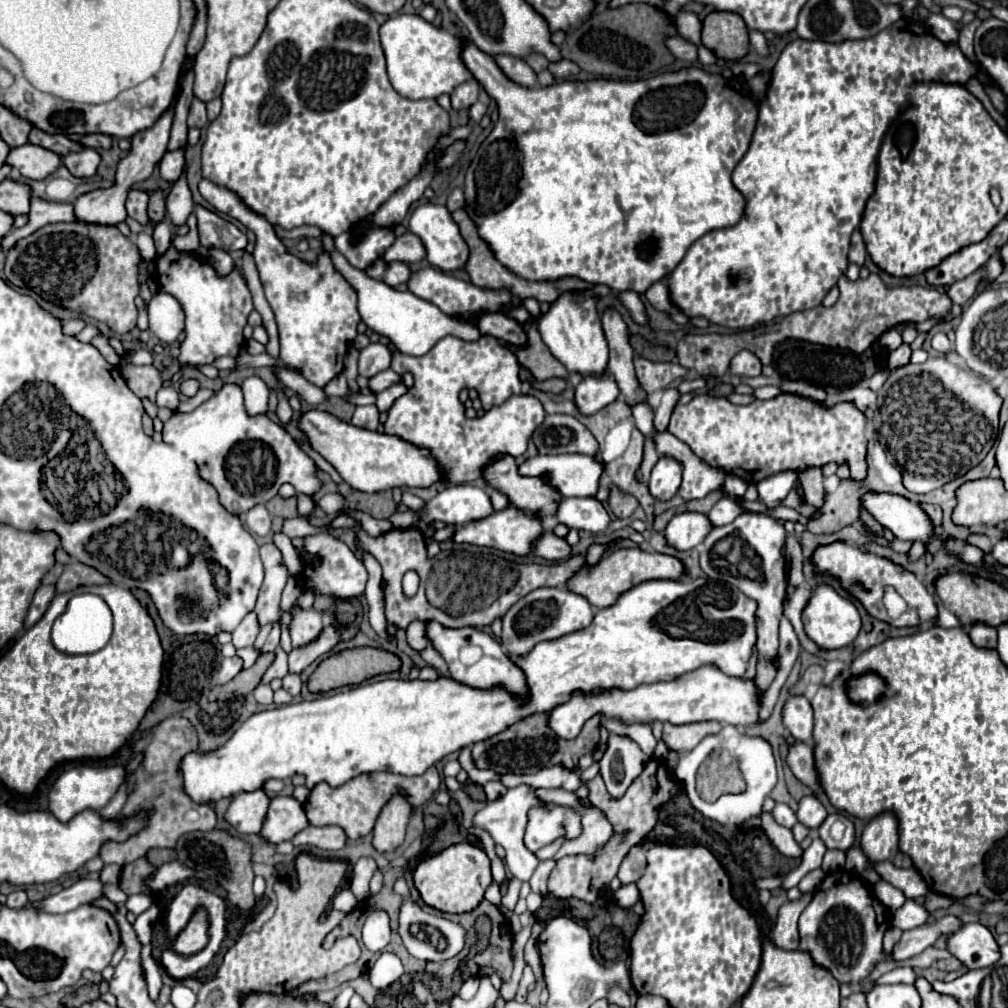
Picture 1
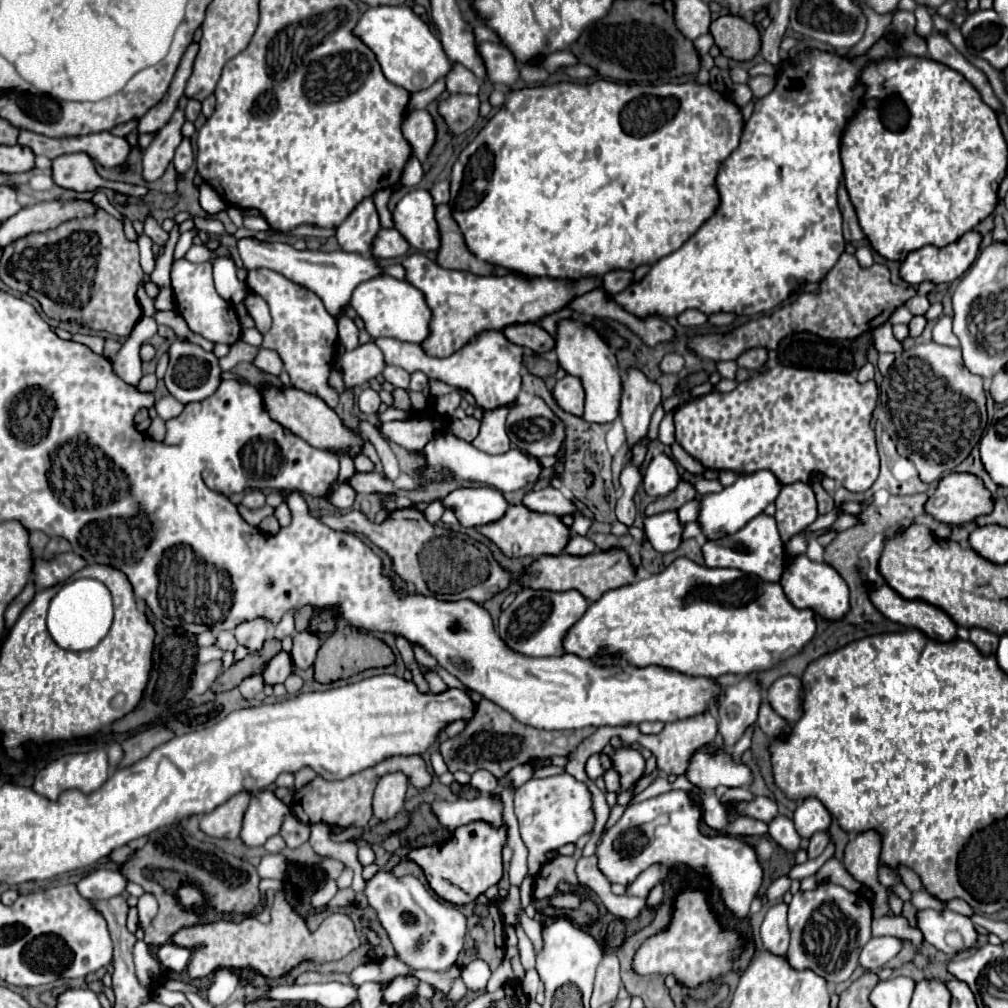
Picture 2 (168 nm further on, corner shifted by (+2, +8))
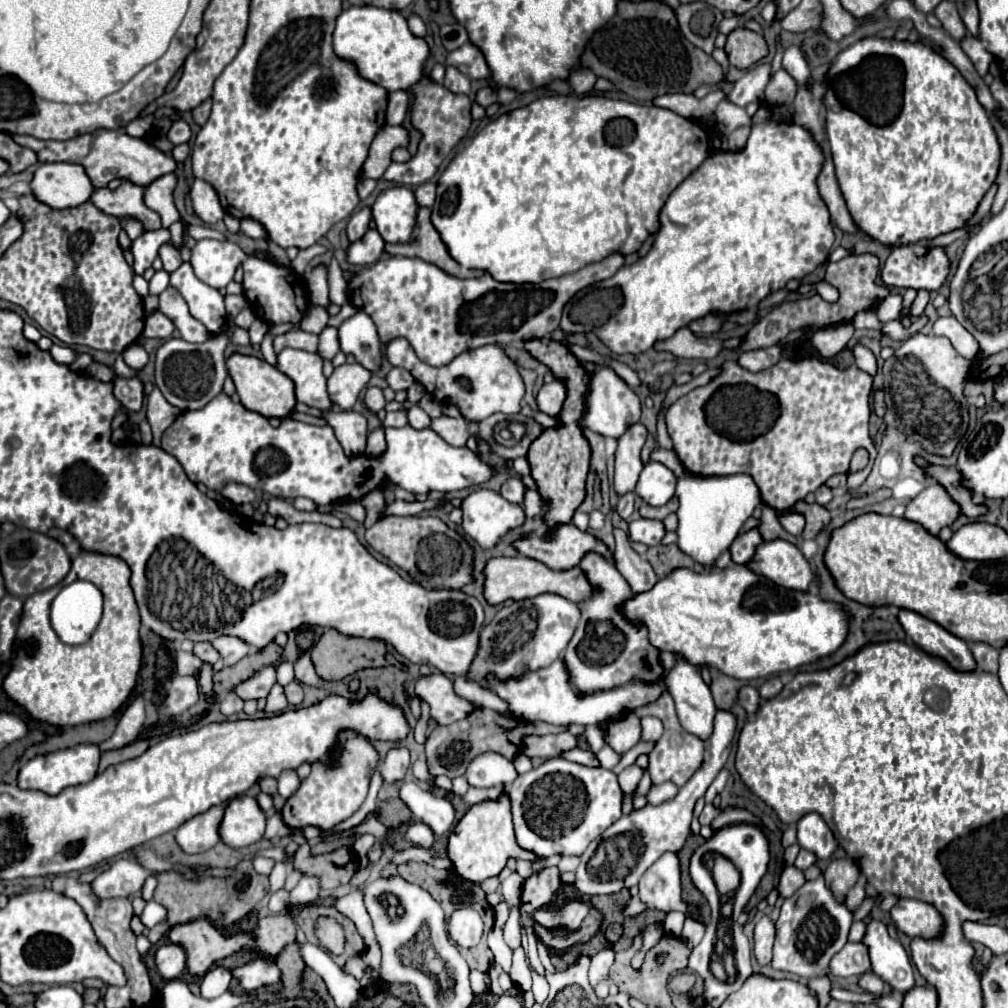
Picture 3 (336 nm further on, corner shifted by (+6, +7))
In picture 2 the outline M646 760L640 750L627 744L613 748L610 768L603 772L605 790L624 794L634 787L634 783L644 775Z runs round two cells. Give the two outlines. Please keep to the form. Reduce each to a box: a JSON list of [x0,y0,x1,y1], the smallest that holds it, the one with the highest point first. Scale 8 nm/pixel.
[[610,744,646,794],[602,768,619,792]]

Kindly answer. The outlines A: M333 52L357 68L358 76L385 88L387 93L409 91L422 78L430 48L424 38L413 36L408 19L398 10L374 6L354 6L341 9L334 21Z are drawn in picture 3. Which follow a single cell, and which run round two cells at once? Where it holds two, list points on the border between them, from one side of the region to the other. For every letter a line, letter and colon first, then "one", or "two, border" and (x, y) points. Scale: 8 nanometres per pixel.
A: one

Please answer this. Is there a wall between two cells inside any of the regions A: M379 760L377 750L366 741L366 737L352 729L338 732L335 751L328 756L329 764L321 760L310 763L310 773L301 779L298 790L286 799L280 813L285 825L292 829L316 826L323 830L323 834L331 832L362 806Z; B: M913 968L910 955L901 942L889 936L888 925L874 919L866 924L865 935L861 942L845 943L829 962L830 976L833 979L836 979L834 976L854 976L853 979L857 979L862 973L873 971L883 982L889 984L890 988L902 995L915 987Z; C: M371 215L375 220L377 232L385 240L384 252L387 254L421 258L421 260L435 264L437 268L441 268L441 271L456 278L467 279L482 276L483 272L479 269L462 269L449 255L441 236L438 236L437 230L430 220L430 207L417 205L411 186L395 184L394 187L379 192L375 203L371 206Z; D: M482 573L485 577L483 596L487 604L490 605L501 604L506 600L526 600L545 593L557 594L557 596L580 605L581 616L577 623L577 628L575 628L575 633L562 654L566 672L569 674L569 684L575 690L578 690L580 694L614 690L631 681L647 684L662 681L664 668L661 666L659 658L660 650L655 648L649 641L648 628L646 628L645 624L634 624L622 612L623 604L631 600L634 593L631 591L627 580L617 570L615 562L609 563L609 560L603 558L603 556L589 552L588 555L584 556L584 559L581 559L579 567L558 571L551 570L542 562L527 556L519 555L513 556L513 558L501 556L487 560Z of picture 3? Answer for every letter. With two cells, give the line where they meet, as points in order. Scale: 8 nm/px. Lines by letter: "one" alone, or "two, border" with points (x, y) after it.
A: one
B: two, border (860, 942), (867, 949), (871, 970)
C: two, border (420, 207), (416, 211), (414, 225), (408, 239), (402, 243), (386, 243)
D: two, border (577, 567), (584, 573), (585, 579), (592, 589), (590, 594), (580, 604)

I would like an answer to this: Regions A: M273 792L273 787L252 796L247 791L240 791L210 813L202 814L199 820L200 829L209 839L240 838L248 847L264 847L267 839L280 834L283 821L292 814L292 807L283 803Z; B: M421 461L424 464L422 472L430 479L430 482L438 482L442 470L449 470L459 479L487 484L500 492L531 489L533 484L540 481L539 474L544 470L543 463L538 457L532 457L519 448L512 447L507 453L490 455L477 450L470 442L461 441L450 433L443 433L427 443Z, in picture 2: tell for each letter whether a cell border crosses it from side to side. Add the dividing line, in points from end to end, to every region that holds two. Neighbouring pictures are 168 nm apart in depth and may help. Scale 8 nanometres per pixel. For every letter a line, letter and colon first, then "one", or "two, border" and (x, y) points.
A: two, border (252, 796), (248, 802), (248, 807), (244, 811), (242, 827), (239, 833), (240, 837)
B: one

